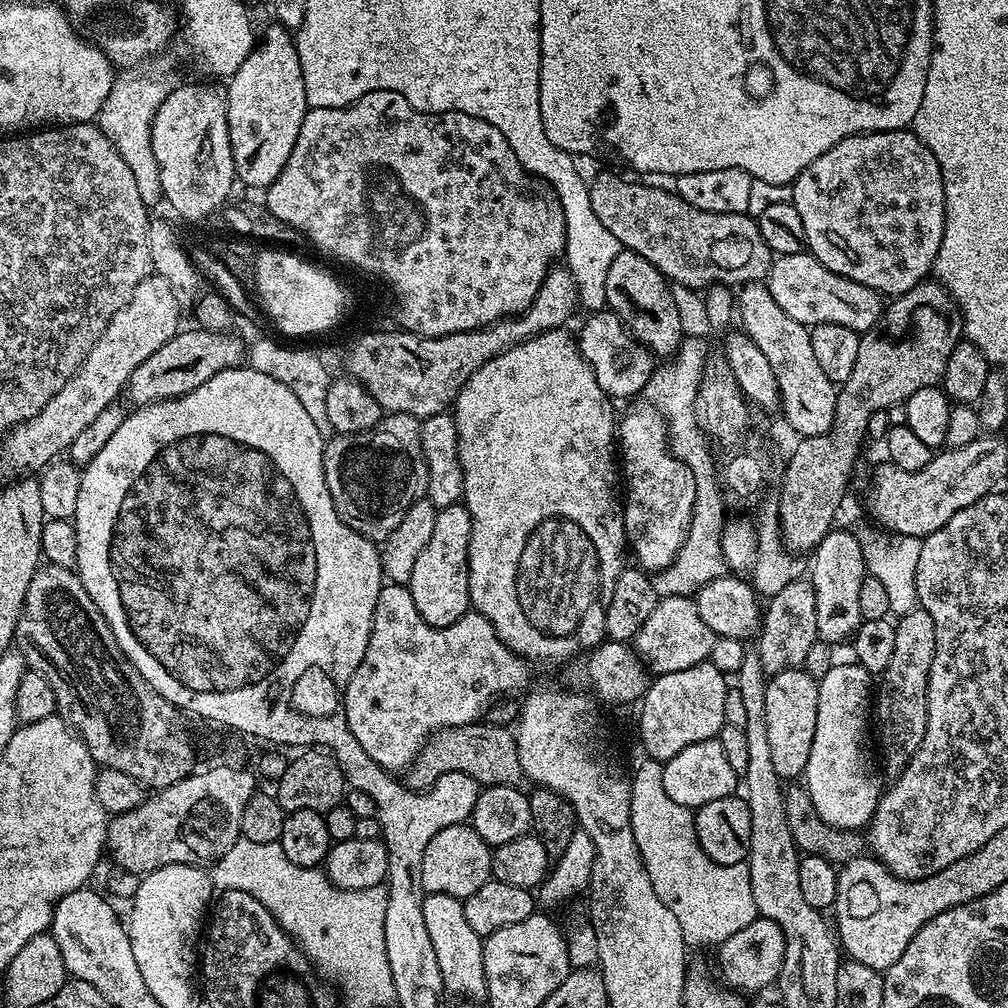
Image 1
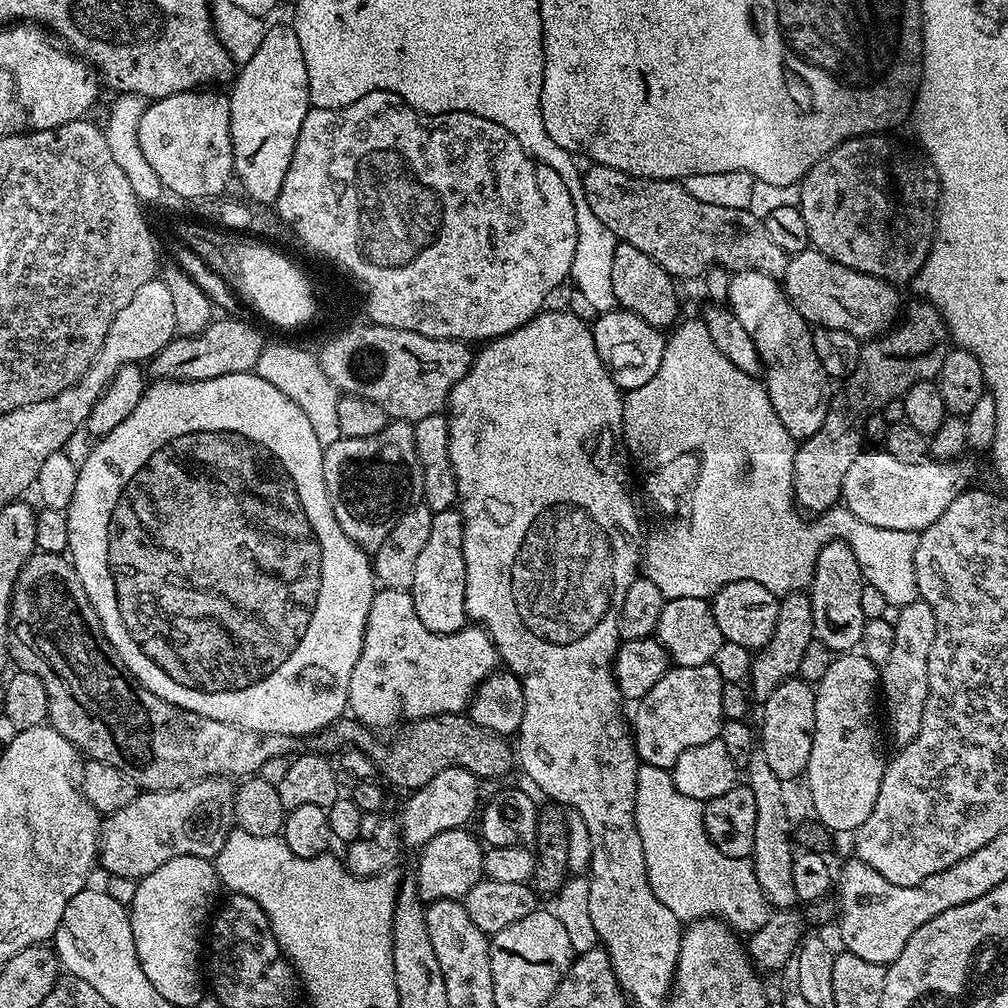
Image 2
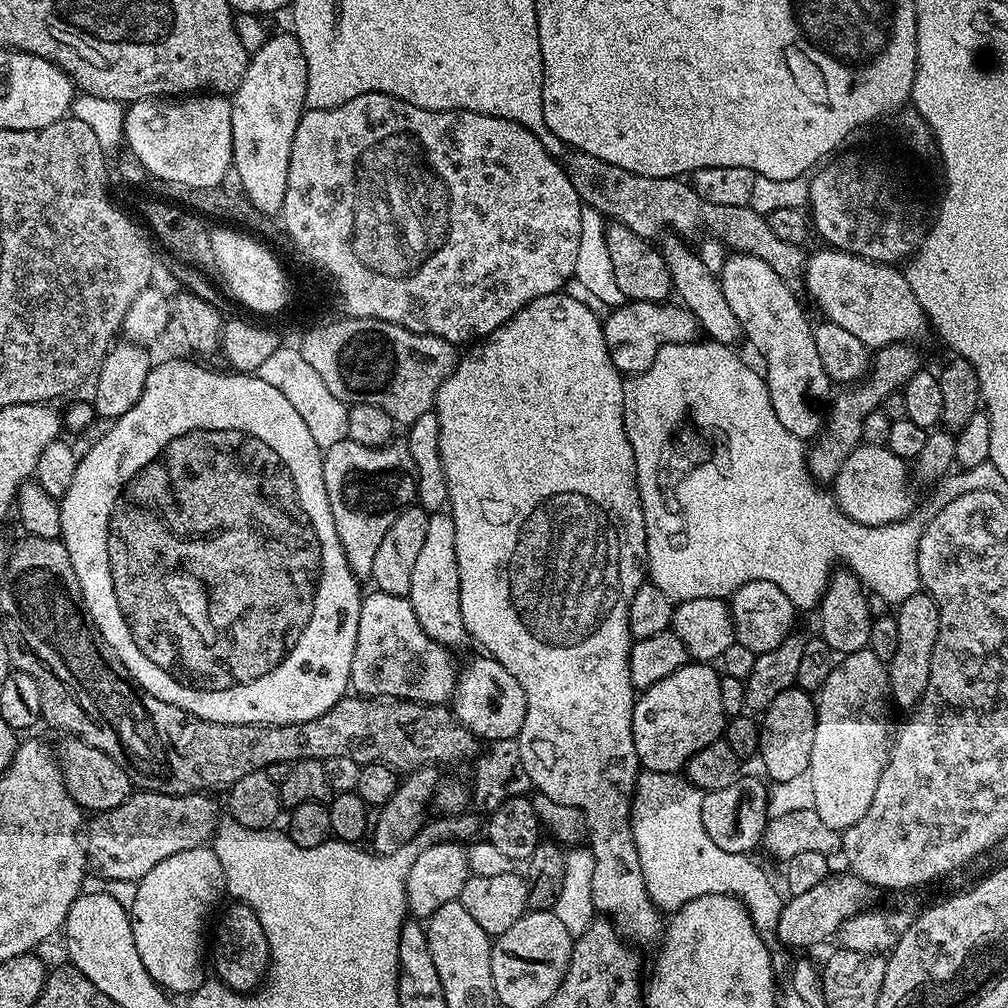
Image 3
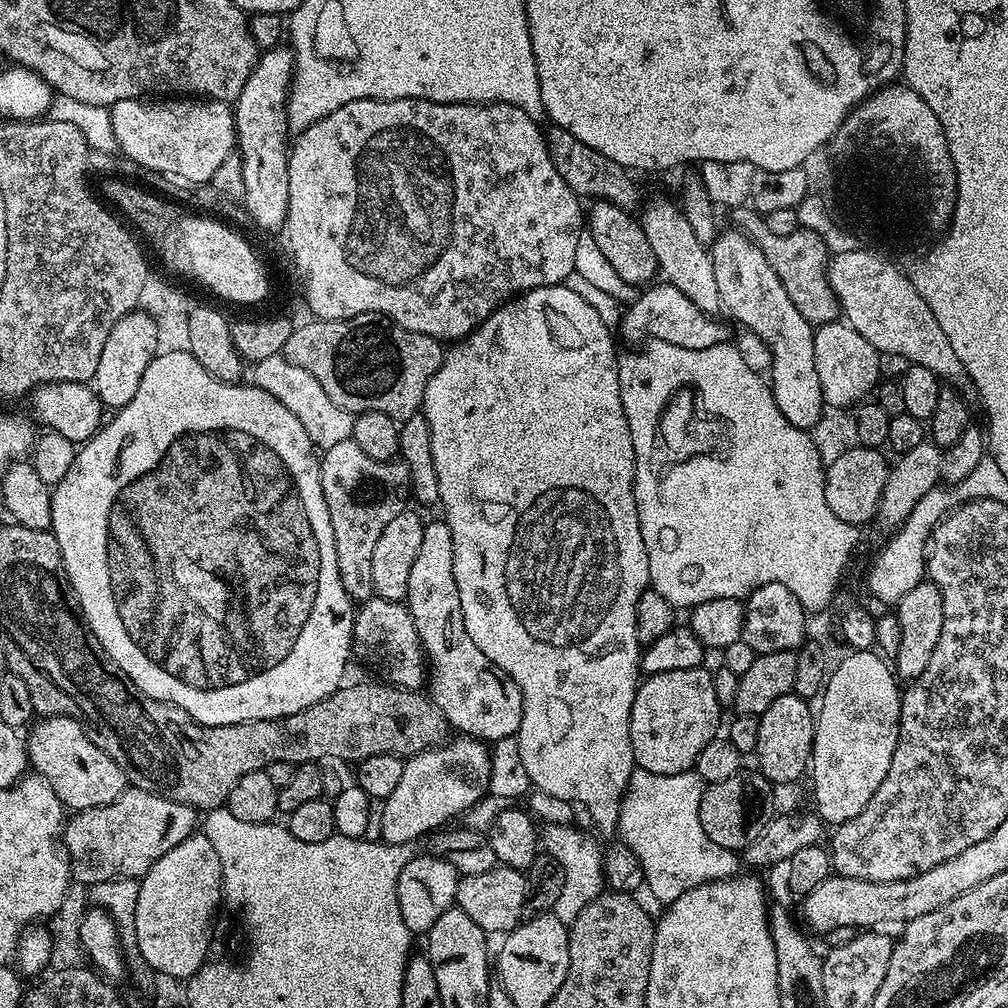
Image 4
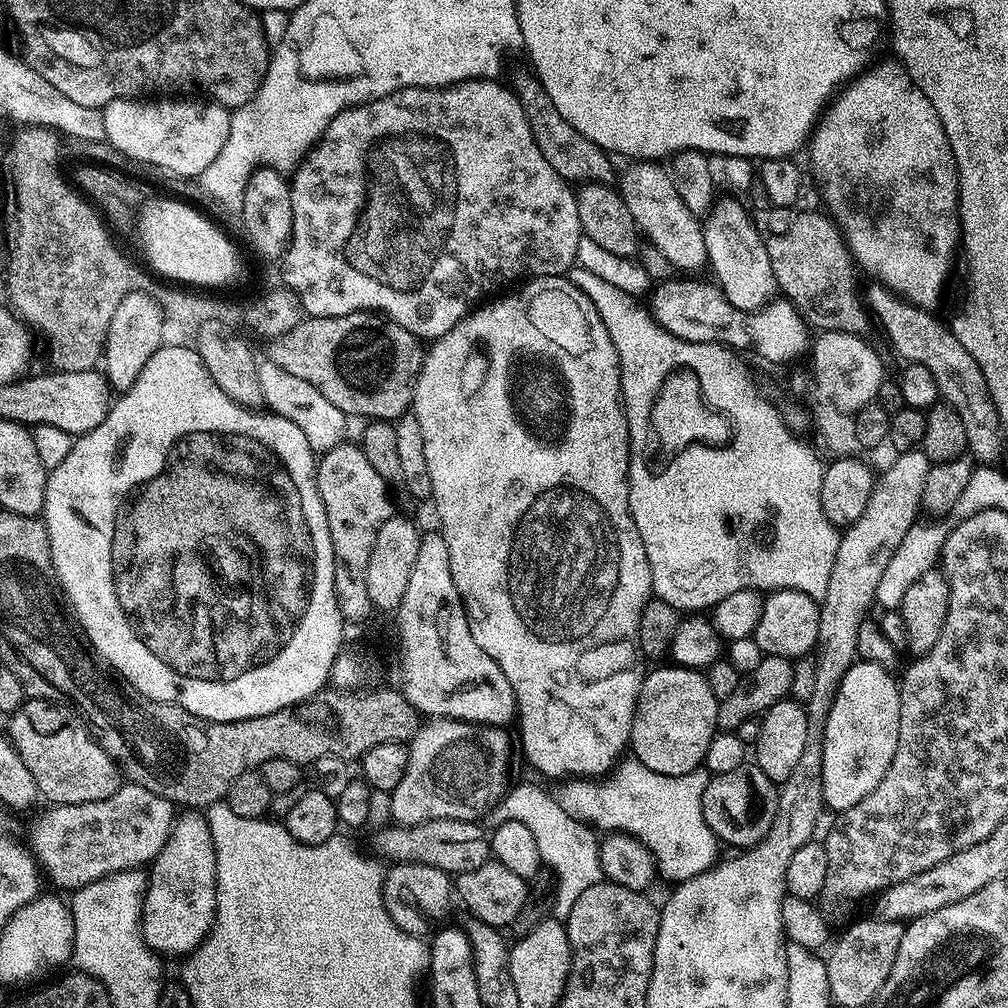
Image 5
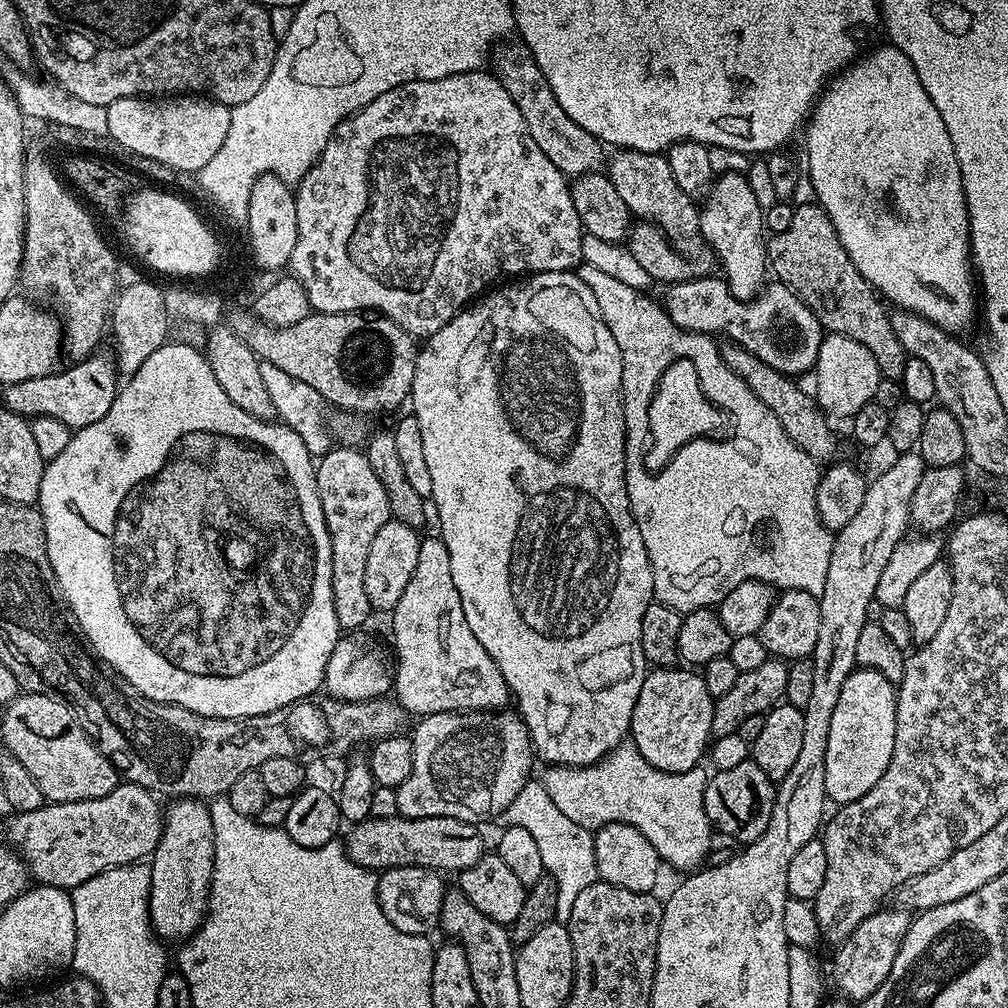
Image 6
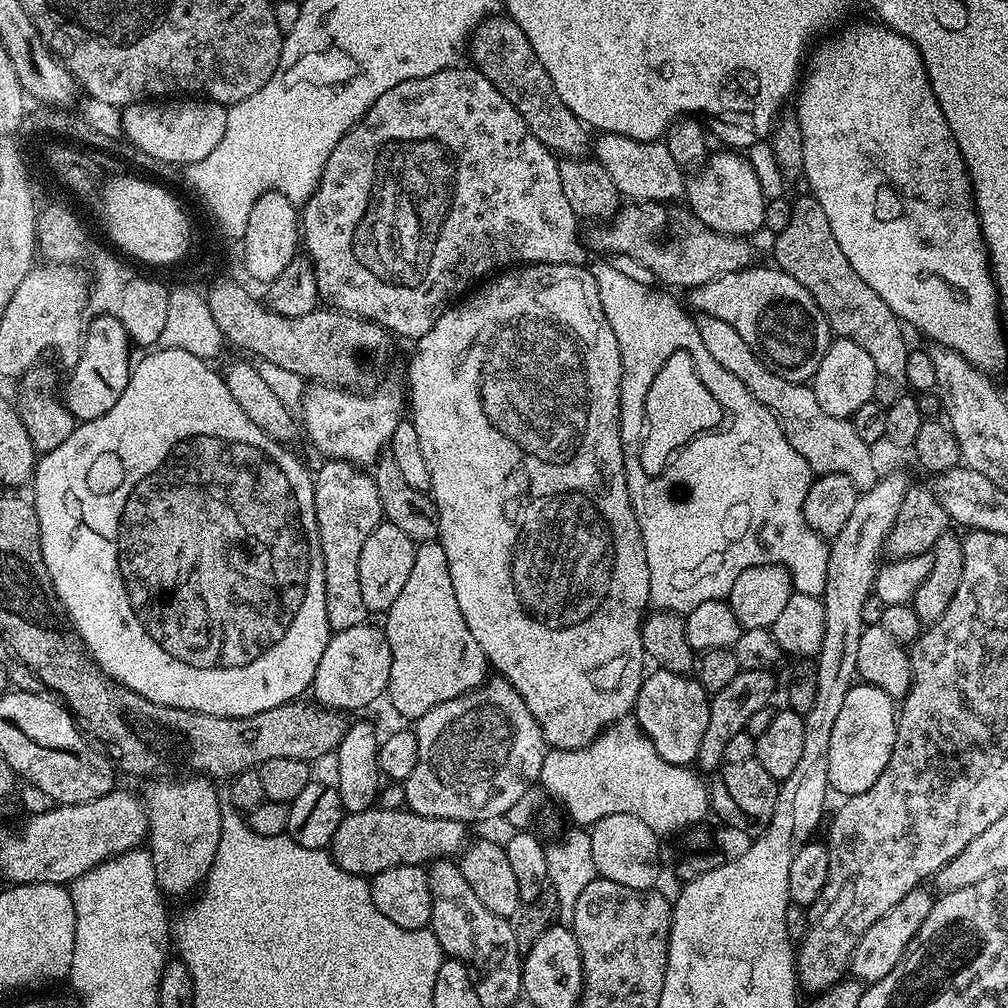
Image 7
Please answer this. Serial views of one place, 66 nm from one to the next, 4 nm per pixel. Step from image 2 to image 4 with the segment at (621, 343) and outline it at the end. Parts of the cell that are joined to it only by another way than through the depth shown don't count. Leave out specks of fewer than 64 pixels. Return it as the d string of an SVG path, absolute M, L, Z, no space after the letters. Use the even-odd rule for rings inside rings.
M656 282L645 287L631 304L623 309L618 332L628 340L647 342L651 339L670 342L686 350L706 350L715 344L723 344L729 339L728 332L716 321L715 315L698 310L682 290L673 284Z

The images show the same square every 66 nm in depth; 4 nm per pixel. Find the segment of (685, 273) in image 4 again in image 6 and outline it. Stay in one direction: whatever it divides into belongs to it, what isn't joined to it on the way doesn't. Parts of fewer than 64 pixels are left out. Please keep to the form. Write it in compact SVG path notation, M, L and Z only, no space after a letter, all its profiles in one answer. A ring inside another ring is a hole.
M627 150L613 151L606 164L606 175L614 182L614 190L618 190L622 202L626 202L628 211L633 217L640 216L636 218L656 225L673 245L689 253L702 248L700 208L697 201L678 186L674 180L673 171L670 170L670 162L664 154Z

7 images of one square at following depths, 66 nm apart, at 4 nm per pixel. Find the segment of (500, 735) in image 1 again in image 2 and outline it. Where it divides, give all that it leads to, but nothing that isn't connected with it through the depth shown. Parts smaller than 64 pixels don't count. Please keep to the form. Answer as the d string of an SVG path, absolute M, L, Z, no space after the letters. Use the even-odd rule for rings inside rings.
M453 714L450 716L427 716L424 720L414 720L405 723L400 733L393 738L389 744L372 744L373 733L365 728L359 720L355 718L341 718L323 732L317 732L314 736L315 747L325 753L332 754L335 748L344 748L347 744L353 744L353 749L367 752L374 761L375 767L380 768L388 775L388 780L396 788L408 788L415 790L426 786L434 774L442 774L442 770L447 768L461 768L470 770L478 778L484 776L504 776L514 764L514 748L508 745L509 741L496 732L487 732L482 726L478 726L471 718L464 714Z

